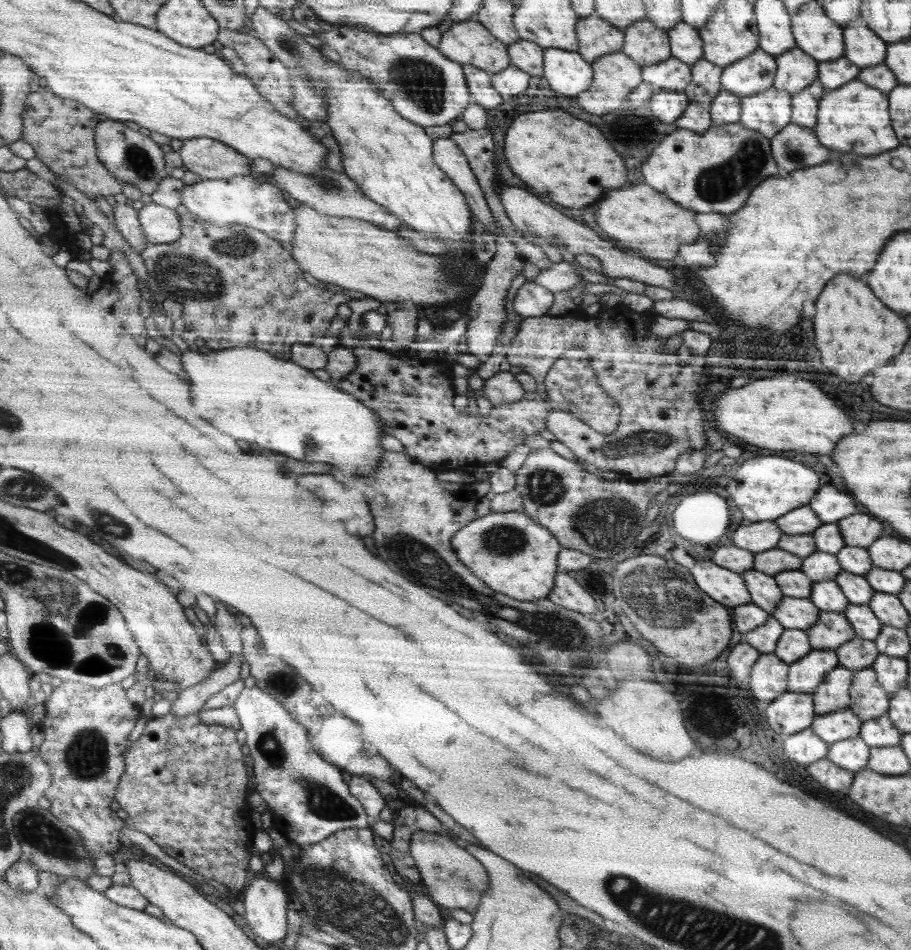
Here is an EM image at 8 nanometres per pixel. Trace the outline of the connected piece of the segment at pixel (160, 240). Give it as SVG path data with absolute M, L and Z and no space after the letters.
M151 203L148 206L142 207L142 209L139 210L139 214L148 238L148 243L144 248L148 248L151 245L174 243L182 239L184 230L181 216L178 215L176 210L172 210L172 208L166 206L160 206L160 204Z

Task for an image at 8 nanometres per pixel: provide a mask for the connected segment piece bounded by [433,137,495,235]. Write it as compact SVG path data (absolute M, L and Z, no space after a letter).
M449 137L433 140L433 158L465 193L474 216L484 224L487 233L495 232L495 219L487 206L485 194L472 172L465 154Z

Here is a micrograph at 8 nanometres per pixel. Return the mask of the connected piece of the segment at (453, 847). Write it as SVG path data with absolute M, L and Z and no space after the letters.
M418 831L413 836L412 855L425 886L425 894L431 897L442 909L468 910L476 913L481 898L489 889L489 873L483 864L469 851L452 842L444 833Z

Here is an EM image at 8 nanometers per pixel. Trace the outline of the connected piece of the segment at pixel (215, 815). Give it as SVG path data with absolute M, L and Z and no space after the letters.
M197 713L183 718L177 718L174 714L168 714L164 717L155 717L152 719L142 736L132 744L132 748L127 755L127 772L122 778L121 784L117 790L117 805L119 805L125 812L128 813L126 820L127 826L141 831L150 836L167 854L176 858L190 869L206 878L212 878L223 883L226 887L236 888L236 892L240 892L240 888L248 886L248 870L240 870L240 868L248 868L250 862L250 848L252 848L252 836L246 830L248 824L246 822L234 822L234 818L244 818L244 810L242 800L246 800L246 770L244 770L244 760L242 760L242 752L240 752L240 744L236 742L236 732L234 728L223 725L210 725L201 720L201 714Z

